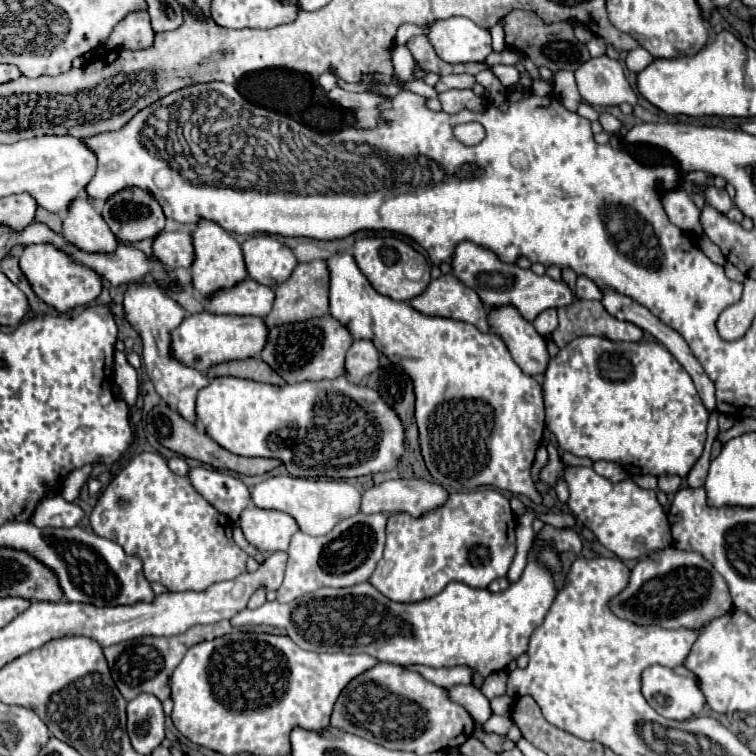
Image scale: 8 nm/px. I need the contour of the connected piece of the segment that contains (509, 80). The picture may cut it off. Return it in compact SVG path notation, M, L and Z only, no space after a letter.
M494 66L492 72L498 76L498 80L504 84L504 86L512 86L512 84L518 84L520 82L520 72L514 68L514 66Z

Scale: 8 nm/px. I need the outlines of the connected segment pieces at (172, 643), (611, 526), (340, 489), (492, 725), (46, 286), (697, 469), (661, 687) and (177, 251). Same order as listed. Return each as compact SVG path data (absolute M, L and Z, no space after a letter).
M228 620L216 622L216 624L208 624L208 626L192 626L190 630L186 630L184 634L178 636L170 636L170 638L156 638L156 636L144 636L144 638L136 638L130 642L122 642L116 646L108 646L104 648L104 656L106 662L110 666L112 672L112 680L118 686L120 694L130 702L134 700L138 694L152 694L156 696L160 702L164 702L166 698L170 698L170 676L174 672L174 668L182 662L186 650L198 642L204 640L214 640L218 636L230 634L232 626Z
M548 444L546 448L550 454L550 462L542 470L542 482L554 488L558 480L564 480L570 490L570 510L574 512L574 516L584 526L588 526L596 534L598 542L614 552L620 560L636 560L648 552L668 548L672 544L670 524L656 500L656 490L644 490L632 480L612 484L610 480L598 476L592 468L564 464L554 444Z
M274 476L250 490L250 498L258 508L272 508L290 514L302 532L312 536L328 534L340 520L360 512L360 492L344 480L316 480L296 476Z
M492 714L492 716L490 716L490 718L488 718L484 724L482 724L484 732L502 734L502 736L506 736L511 727L512 718L510 718L510 716L496 716L496 714Z
M30 244L20 256L20 268L28 278L34 294L58 312L70 312L76 306L86 306L98 298L102 290L102 278L88 266L76 264L54 244Z
M708 438L700 460L692 466L692 470L690 470L690 474L688 474L688 484L690 484L692 488L700 488L700 486L706 482L708 466L710 466L710 452L712 452L712 440Z
M660 664L648 666L642 672L642 694L660 716L672 718L672 720L688 720L690 716L696 716L706 704L696 676L684 666L674 666L674 668L660 666Z
M160 232L152 246L154 258L168 270L190 268L194 260L194 244L190 232Z

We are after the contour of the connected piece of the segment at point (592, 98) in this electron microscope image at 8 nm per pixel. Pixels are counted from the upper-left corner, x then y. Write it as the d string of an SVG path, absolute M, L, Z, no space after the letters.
M604 56L590 58L576 70L578 92L590 106L620 106L622 102L636 104L636 94L626 82L618 60Z

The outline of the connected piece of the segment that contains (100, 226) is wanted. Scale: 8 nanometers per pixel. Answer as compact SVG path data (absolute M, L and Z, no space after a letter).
M80 196L72 202L70 214L64 218L64 238L84 250L84 252L114 252L118 248L118 240L100 216L100 212L88 202L88 198Z

